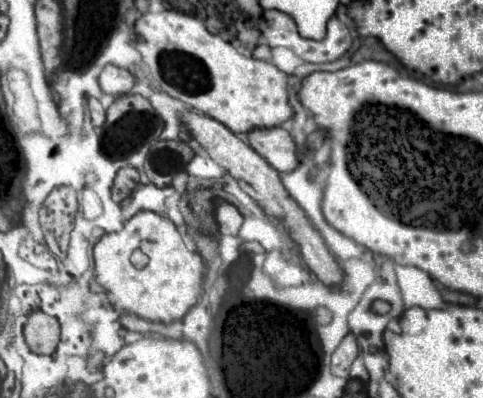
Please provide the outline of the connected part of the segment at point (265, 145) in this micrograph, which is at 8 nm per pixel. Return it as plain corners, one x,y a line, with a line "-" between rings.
284,128
274,130
252,130
248,134
250,146
278,172
292,172
298,168
300,160
296,154
294,138

